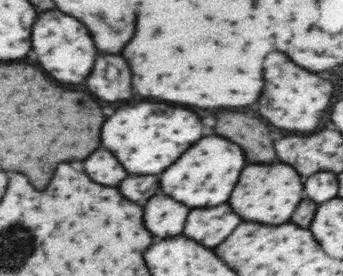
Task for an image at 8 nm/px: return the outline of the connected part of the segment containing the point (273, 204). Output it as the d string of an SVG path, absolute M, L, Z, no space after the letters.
M284 163L250 165L246 173L240 173L238 183L228 199L228 205L244 221L254 221L254 223L264 223L264 225L282 225L290 219L300 199L302 199L302 183L290 165L284 165Z

